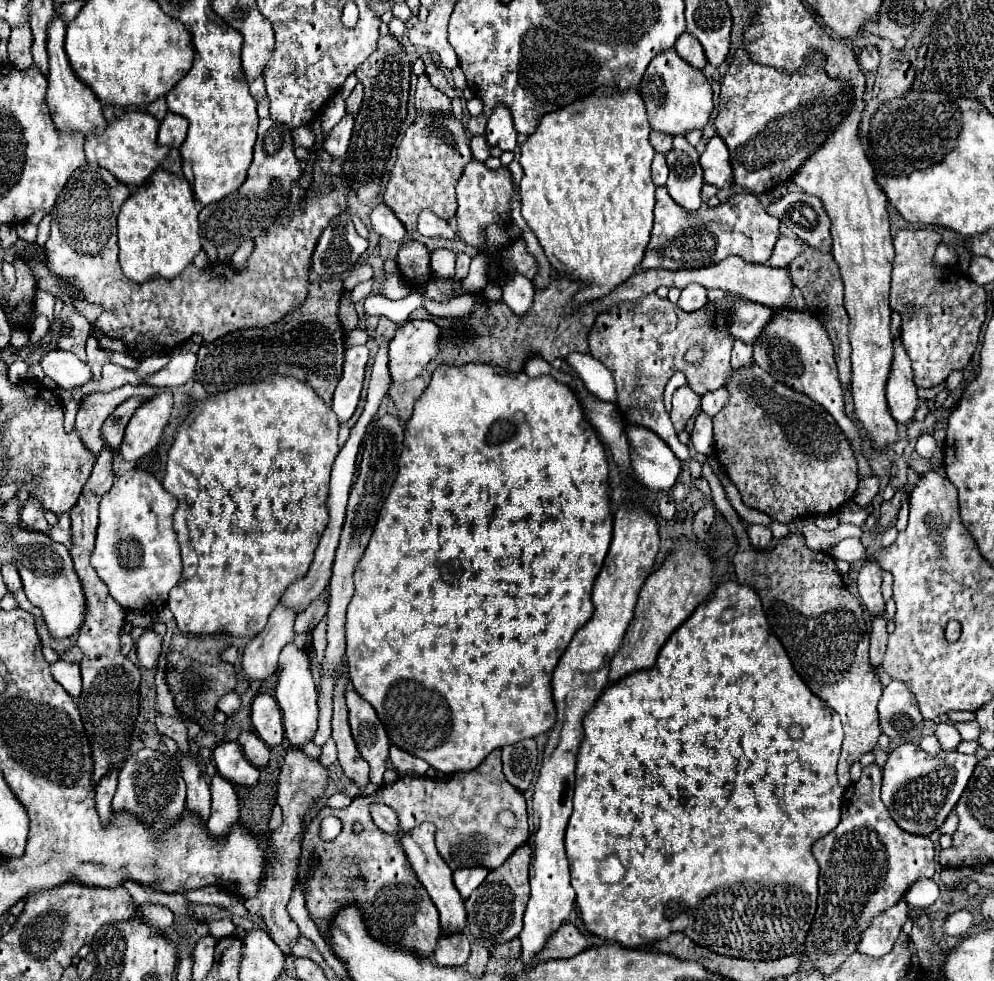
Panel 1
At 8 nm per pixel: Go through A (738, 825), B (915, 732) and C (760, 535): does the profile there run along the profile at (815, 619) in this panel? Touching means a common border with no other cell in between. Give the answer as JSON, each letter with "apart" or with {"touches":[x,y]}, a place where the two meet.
{"A":{"touches":[799,675]},"B":{"touches":[878,712]},"C":{"touches":[760,550]}}

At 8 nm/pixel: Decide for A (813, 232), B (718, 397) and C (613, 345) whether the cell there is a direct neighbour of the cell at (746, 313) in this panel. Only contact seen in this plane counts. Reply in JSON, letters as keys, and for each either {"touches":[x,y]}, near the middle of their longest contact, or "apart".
{"A":"apart","B":"apart","C":{"touches":[729,318]}}

